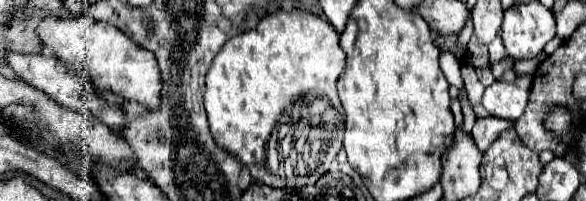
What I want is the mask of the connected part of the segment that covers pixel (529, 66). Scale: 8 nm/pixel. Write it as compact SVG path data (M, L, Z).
M544 52L538 55L534 60L522 60L522 62L516 62L514 64L514 70L516 70L516 74L518 76L524 76L524 74L534 74L536 72L536 68L538 68L538 64L540 64L543 60L545 60L548 55Z

